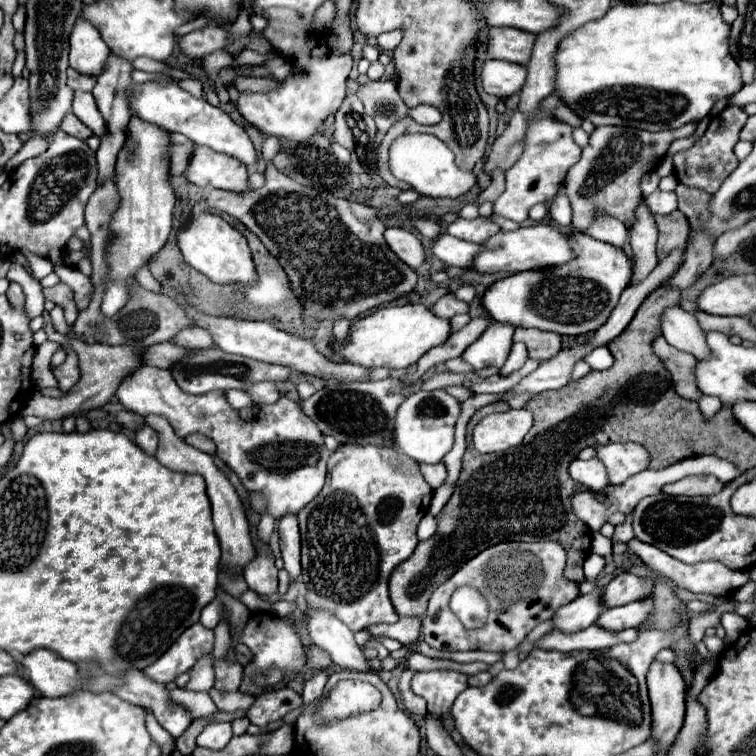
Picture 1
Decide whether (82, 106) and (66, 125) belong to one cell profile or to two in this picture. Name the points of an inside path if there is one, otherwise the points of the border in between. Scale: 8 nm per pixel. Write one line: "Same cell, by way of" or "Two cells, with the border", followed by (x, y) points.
Two cells, with the border (72, 111), (83, 124), (86, 124), (93, 131), (94, 135)

